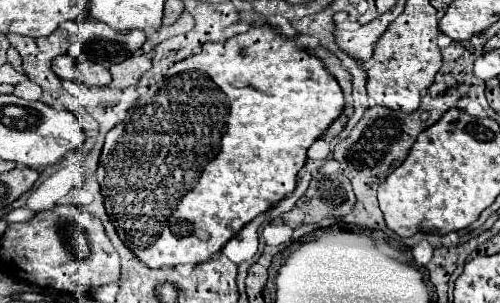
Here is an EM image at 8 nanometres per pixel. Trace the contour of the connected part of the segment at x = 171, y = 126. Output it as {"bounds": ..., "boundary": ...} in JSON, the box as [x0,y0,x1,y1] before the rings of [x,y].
{"bounds":[98,26,344,268],"boundary":[[[252,26],[246,34],[232,36],[226,42],[204,44],[200,54],[194,54],[168,68],[162,82],[154,84],[154,88],[150,90],[152,92],[140,96],[136,100],[136,106],[128,110],[128,118],[106,134],[106,142],[98,164],[98,184],[100,184],[106,212],[114,222],[118,236],[134,252],[134,256],[142,260],[142,264],[148,264],[148,268],[164,268],[164,266],[180,266],[180,264],[196,266],[210,260],[248,222],[252,222],[258,214],[266,212],[284,196],[294,192],[296,174],[306,162],[306,150],[316,138],[320,138],[326,132],[326,128],[332,124],[332,120],[340,116],[344,108],[342,90],[338,82],[328,74],[324,64],[318,58],[308,56],[304,50],[298,50],[294,40],[282,40],[278,34],[274,34],[270,26]]]}

